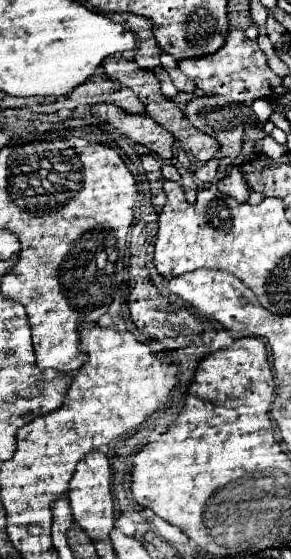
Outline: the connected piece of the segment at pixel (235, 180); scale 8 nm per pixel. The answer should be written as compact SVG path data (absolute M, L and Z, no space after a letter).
M233 168L227 178L219 180L219 182L217 182L217 188L219 188L223 194L235 198L237 202L247 202L247 200L249 200L249 186L245 184L243 172L241 172L239 168Z

